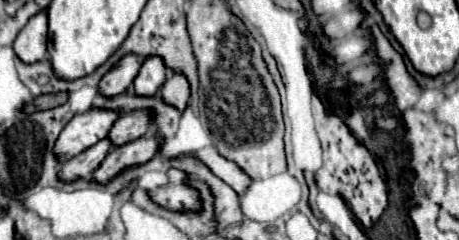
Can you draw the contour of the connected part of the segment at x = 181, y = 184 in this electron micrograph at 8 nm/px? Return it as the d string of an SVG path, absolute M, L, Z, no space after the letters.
M169 169L167 175L169 175L169 181L165 185L149 191L151 201L161 205L163 209L177 211L177 213L185 213L185 211L201 213L203 211L201 195L197 189L193 189L187 183L189 175L185 171L179 171L179 169Z

